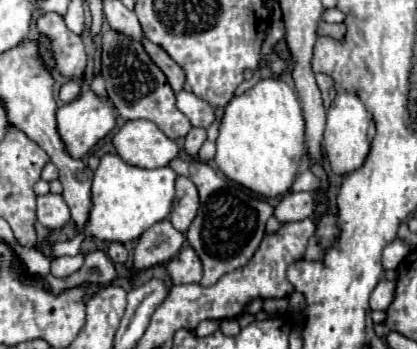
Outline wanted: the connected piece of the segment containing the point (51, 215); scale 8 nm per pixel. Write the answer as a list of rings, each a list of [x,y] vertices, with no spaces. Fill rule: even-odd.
[[[44,194],[38,196],[38,210],[36,210],[38,222],[46,228],[62,228],[70,220],[70,208],[62,194]]]

